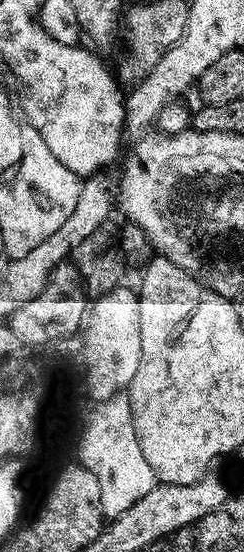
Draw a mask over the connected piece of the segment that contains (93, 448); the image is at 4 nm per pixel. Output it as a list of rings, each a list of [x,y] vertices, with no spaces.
[[[116,396],[98,407],[91,427],[83,434],[83,447],[79,454],[83,458],[81,465],[93,476],[97,476],[97,484],[101,484],[101,508],[104,519],[110,520],[121,516],[137,500],[145,496],[157,484],[157,479],[139,439],[139,429],[131,424],[133,415],[131,403],[126,397]]]

